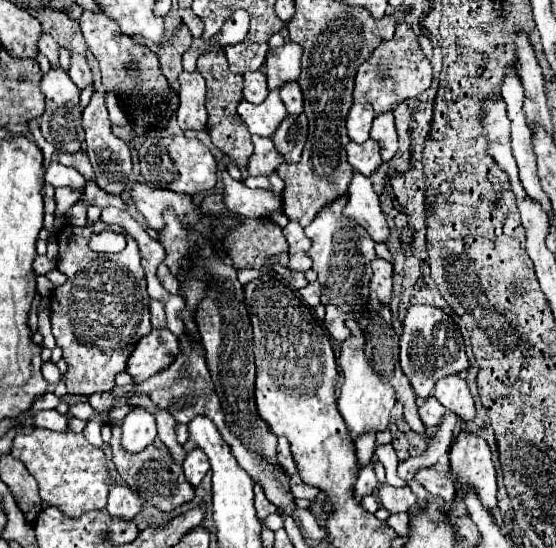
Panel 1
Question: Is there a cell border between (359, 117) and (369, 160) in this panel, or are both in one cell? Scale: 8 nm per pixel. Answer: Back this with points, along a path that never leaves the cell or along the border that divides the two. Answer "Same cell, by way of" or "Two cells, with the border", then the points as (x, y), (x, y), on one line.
Two cells, with the border (351, 141), (357, 142), (358, 144), (363, 144), (364, 142), (366, 142), (366, 140), (370, 139)

